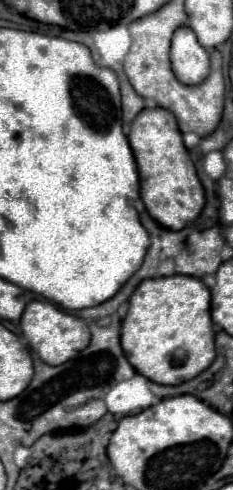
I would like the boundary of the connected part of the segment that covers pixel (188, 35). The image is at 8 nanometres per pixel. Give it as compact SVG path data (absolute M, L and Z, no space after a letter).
M178 27L172 37L170 49L172 71L184 85L198 85L208 77L210 61L206 49L198 43L190 27Z

